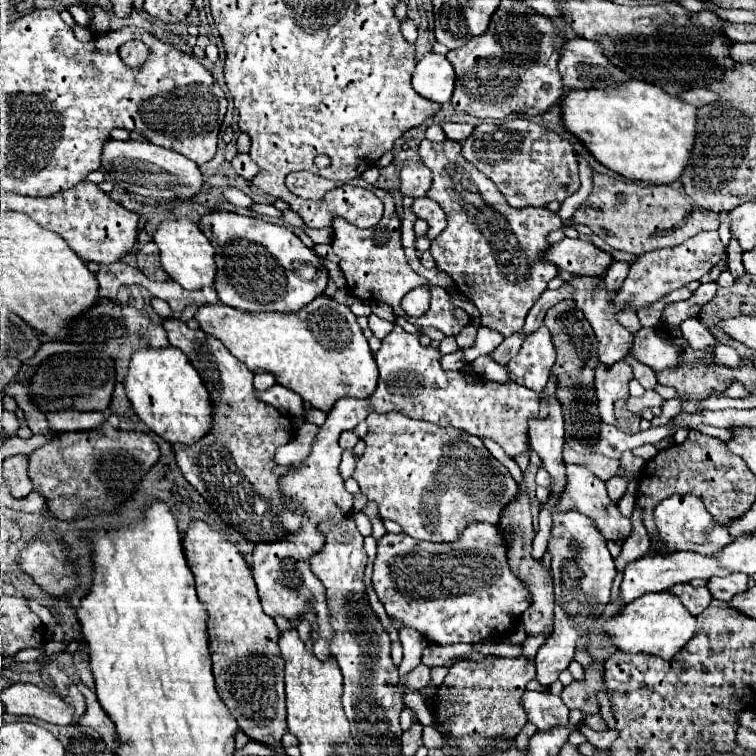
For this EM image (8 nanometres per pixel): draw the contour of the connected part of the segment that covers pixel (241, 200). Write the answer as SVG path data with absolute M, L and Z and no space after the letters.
M224 188L224 196L228 198L230 204L238 206L238 208L252 208L254 202L250 196L246 196L244 192L240 192L238 188Z

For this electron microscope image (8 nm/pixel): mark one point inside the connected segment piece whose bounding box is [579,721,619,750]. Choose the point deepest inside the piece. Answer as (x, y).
(603, 740)

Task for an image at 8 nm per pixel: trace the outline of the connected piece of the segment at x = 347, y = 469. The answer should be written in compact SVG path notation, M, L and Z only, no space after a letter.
M344 450L342 462L340 462L340 474L342 474L342 478L350 478L352 476L352 472L356 468L356 462L358 462L358 458L354 456L354 452L352 450Z

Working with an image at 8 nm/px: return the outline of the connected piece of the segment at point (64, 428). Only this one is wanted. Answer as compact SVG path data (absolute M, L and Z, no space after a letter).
M64 410L54 412L46 416L50 422L50 428L56 432L84 432L90 428L98 428L104 424L102 412L78 412L78 410Z

